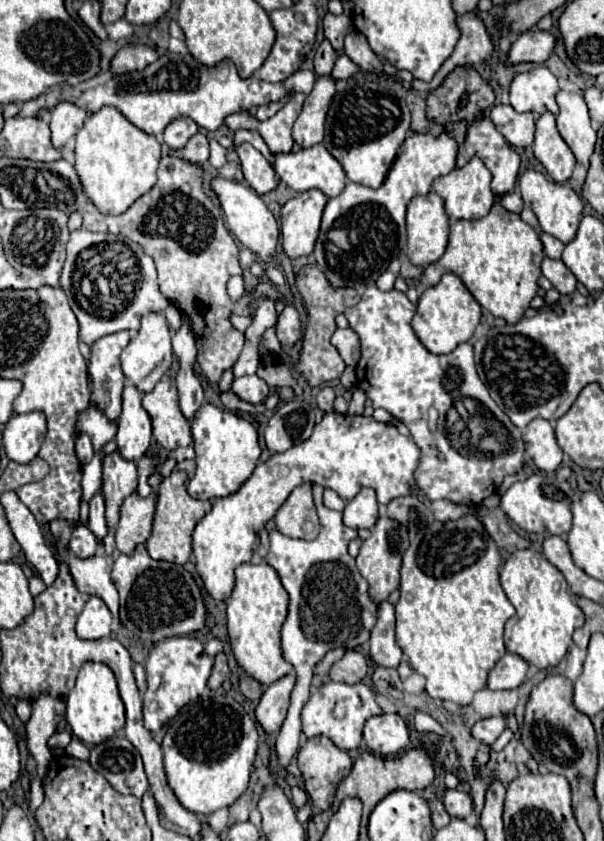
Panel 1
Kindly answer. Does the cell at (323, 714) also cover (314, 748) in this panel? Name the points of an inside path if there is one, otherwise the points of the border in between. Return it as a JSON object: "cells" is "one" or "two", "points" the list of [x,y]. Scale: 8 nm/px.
{"cells":"two","points":[[304,739],[313,739],[323,735],[328,737],[336,747],[352,753]]}

